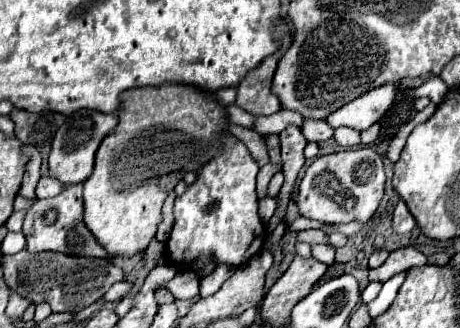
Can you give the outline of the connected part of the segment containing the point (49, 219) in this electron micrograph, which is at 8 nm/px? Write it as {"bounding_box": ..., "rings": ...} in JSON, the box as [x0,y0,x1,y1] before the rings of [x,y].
{"bounding_box":[24,184,116,260],"rings":[[[74,184],[72,188],[64,188],[58,196],[36,200],[36,204],[30,208],[24,230],[26,236],[26,250],[28,252],[62,252],[68,256],[88,256],[88,258],[106,258],[114,260],[116,256],[110,256],[104,246],[98,244],[98,240],[88,232],[84,224],[84,196],[82,196],[82,184]]]}

